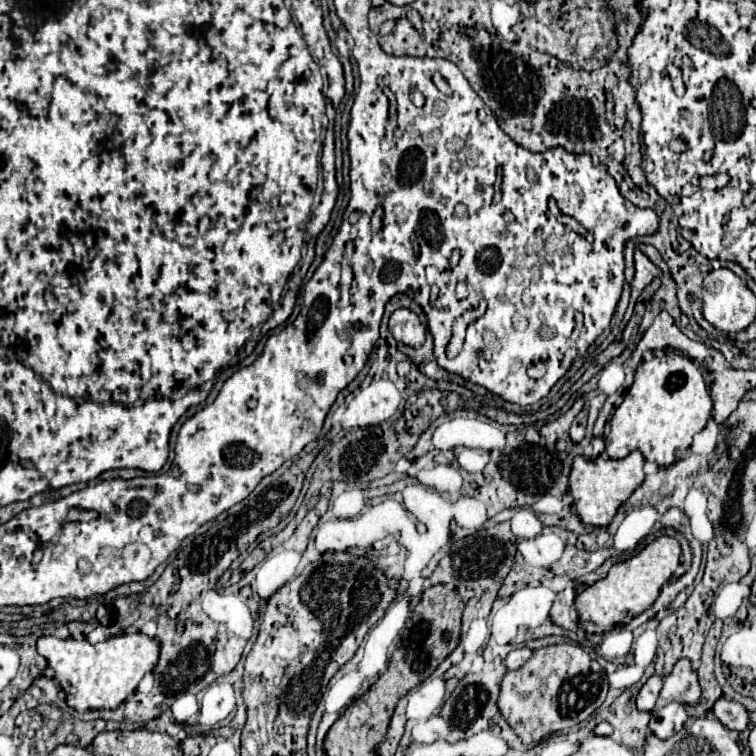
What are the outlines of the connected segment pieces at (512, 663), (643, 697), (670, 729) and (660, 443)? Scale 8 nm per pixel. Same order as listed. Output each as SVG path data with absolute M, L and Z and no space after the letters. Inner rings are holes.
M519 647L519 649L513 649L507 657L505 657L505 665L507 665L507 669L519 669L529 657L531 657L531 649L527 649L527 647Z
M657 675L649 677L647 683L641 687L641 691L637 695L637 709L651 713L655 709L655 703L657 703L657 697L659 697L659 691L661 691L661 685L663 685L663 679L661 677L657 677Z
M667 703L665 707L657 709L651 713L651 721L649 721L649 729L659 737L659 739L669 739L673 737L689 719L685 705L683 703Z
M677 353L653 357L643 361L635 371L633 385L627 389L623 403L615 409L609 421L611 431L605 437L605 451L611 459L623 459L631 451L639 449L647 461L671 465L679 453L691 447L693 435L705 427L711 411L713 401L703 375L689 357Z

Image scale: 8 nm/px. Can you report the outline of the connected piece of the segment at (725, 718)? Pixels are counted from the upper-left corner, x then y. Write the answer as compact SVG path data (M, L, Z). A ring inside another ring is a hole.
M719 699L713 709L715 717L731 731L745 731L749 725L749 711L745 709L745 705L741 705L739 701L725 701Z

